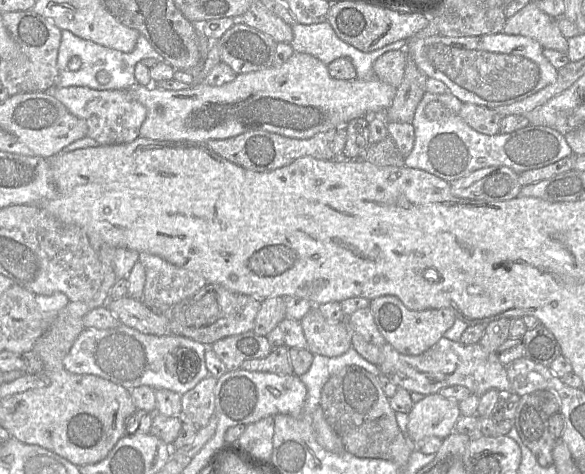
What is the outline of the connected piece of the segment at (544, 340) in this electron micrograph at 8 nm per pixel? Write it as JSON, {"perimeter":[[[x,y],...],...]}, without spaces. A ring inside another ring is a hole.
{"perimeter":[[[541,323],[532,329],[527,329],[522,342],[525,347],[524,356],[547,367],[561,354],[556,338]]]}

